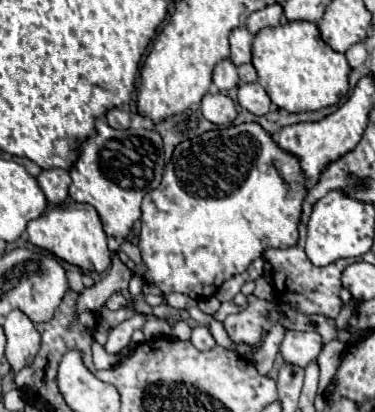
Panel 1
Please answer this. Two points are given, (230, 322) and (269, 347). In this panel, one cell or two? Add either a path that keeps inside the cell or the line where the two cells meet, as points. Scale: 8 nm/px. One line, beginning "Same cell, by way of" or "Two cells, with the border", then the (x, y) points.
Two cells, with the border (253, 349), (258, 347), (258, 345), (260, 345), (260, 343), (262, 342), (262, 337), (264, 337), (265, 330), (269, 327), (269, 323)

